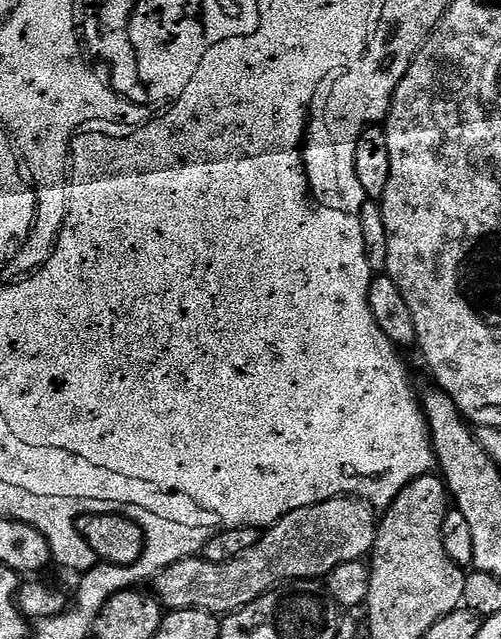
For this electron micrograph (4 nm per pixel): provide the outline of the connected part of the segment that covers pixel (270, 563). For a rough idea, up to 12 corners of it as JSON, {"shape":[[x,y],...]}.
{"shape":[[361,499],[289,511],[226,563],[157,572],[169,611],[218,617],[373,550]]}

